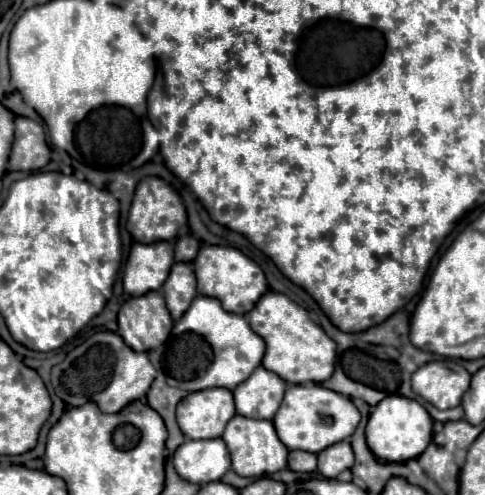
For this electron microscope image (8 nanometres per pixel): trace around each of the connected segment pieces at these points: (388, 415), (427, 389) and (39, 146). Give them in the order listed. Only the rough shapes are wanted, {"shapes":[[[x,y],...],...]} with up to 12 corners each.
{"shapes":[[[387,396],[365,426],[369,450],[407,462],[429,446],[433,420],[417,402]],[[435,360],[413,374],[411,388],[435,408],[461,404],[469,372]],[[15,118],[9,170],[35,172],[51,150],[41,124]]]}

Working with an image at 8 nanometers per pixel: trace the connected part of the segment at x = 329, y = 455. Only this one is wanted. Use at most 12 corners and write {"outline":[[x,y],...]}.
{"outline":[[349,442],[333,444],[317,454],[319,472],[337,478],[353,466]]}

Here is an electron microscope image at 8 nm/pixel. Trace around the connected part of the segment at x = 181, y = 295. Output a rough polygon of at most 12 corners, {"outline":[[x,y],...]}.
{"outline":[[173,264],[163,296],[173,320],[189,308],[195,290],[193,266]]}

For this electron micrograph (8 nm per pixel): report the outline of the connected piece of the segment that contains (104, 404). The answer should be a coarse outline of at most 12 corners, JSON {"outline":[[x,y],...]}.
{"outline":[[97,332],[53,366],[67,406],[115,414],[145,400],[155,368]]}

